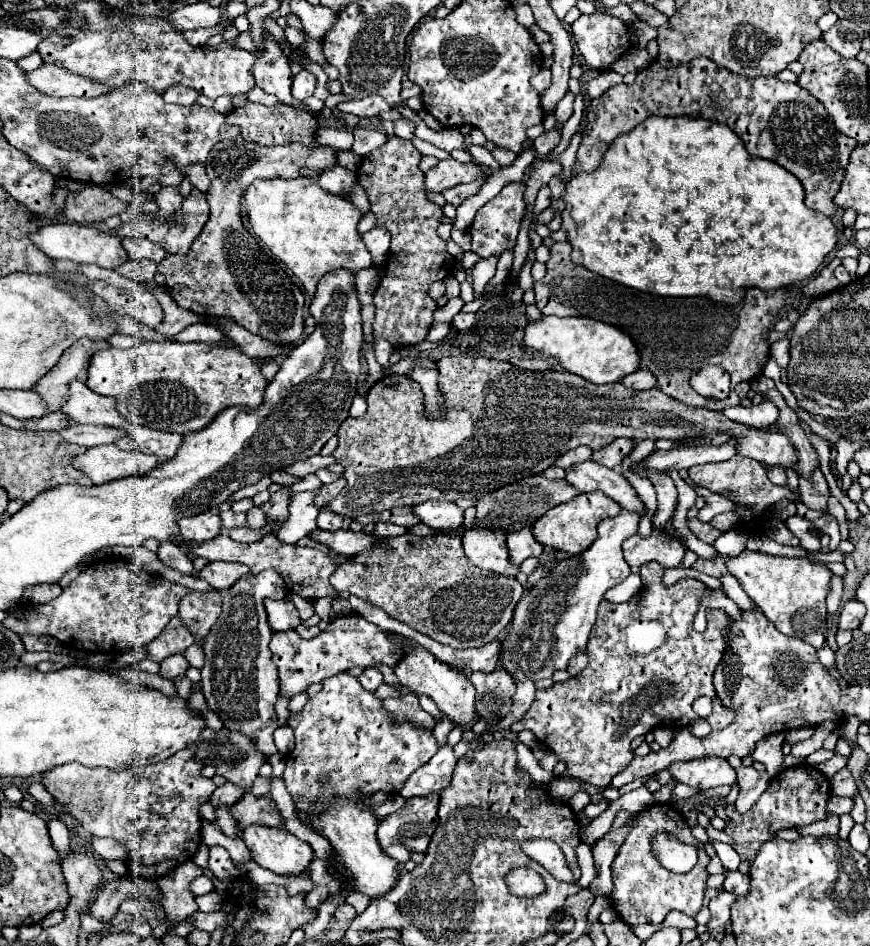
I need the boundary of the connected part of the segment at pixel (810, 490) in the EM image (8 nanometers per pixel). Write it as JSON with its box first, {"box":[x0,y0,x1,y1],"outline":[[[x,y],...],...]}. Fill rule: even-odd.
{"box":[799,468,831,510],"outline":[[[815,468],[811,474],[811,480],[799,476],[799,482],[801,482],[803,504],[811,510],[827,510],[827,502],[831,493],[823,472]]]}

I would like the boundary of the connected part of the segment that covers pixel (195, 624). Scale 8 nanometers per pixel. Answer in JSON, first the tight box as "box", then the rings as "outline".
{"box":[179,590,221,640],"outline":[[[217,590],[209,592],[189,592],[179,604],[179,616],[189,626],[197,640],[203,640],[211,626],[221,614],[221,594]]]}

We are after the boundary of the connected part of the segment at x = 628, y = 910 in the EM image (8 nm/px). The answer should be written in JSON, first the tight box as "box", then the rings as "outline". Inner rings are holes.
{"box":[611,804,709,926],"outline":[[[655,804],[647,810],[643,810],[635,822],[631,824],[631,830],[613,860],[613,892],[611,892],[611,902],[613,908],[617,910],[619,918],[627,922],[629,926],[639,926],[639,924],[661,924],[665,914],[669,910],[681,910],[683,914],[695,918],[697,912],[703,906],[703,890],[707,888],[707,862],[709,856],[705,854],[703,842],[699,842],[693,834],[691,828],[687,826],[685,818],[669,804]],[[657,832],[667,832],[669,836],[677,838],[683,844],[691,844],[697,848],[697,864],[693,870],[687,874],[675,874],[665,870],[659,860],[653,854],[653,836]]]}

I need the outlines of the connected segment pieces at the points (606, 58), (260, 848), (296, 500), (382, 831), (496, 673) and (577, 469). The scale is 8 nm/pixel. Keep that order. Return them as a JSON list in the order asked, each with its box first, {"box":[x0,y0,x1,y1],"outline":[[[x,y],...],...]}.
[{"box":[571,12,631,72],"outline":[[[603,12],[579,16],[571,24],[571,36],[585,62],[597,72],[611,70],[613,62],[631,48],[627,26],[619,18]]]},{"box":[241,826,315,876],"outline":[[[249,826],[241,832],[241,838],[259,866],[279,876],[309,874],[311,860],[315,858],[311,846],[285,828]]]},{"box":[275,490,319,544],"outline":[[[319,490],[293,494],[291,504],[289,504],[289,518],[285,520],[285,526],[281,526],[275,532],[281,542],[297,544],[301,538],[309,536],[309,532],[313,532],[313,528],[317,528],[315,520],[317,520],[319,508],[315,508],[315,504],[313,504],[313,498],[317,492]]]},{"box":[377,794,439,853],"outline":[[[439,794],[407,798],[405,806],[379,822],[377,838],[383,848],[403,844],[409,852],[425,853],[437,828]]]},{"box":[469,668,515,734],"outline":[[[497,668],[493,672],[475,672],[469,676],[471,684],[477,690],[477,714],[479,720],[471,726],[473,734],[483,734],[491,722],[503,720],[511,710],[511,698],[515,694],[515,680]]]},{"box":[567,462,647,512],"outline":[[[581,462],[567,470],[569,484],[577,488],[579,492],[593,492],[601,490],[609,498],[613,498],[621,508],[629,512],[641,512],[641,508],[647,508],[635,488],[615,470],[609,470],[597,462]]]}]

